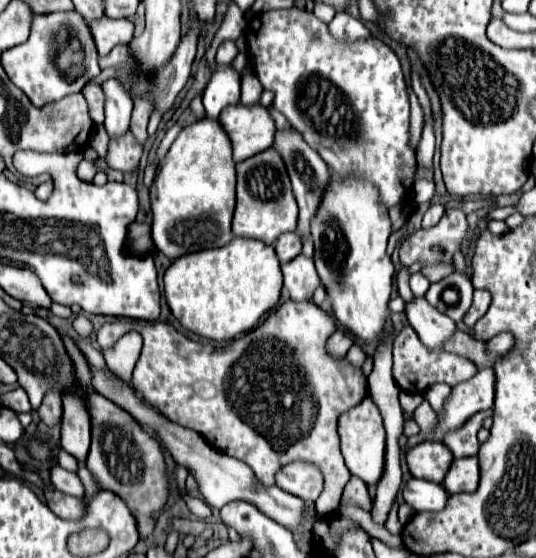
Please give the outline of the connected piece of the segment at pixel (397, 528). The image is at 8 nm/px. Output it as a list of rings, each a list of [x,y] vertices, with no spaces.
[[[395,499],[385,524],[387,530],[394,535],[400,535],[403,530],[403,525],[399,522],[398,519],[398,508],[399,504]]]

